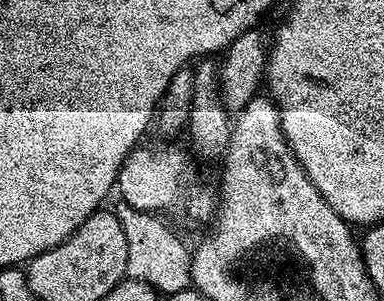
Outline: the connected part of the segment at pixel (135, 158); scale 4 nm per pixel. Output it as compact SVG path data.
M137 146L126 157L126 161L120 170L120 178L118 180L118 191L124 194L123 202L133 207L135 210L149 211L153 213L163 213L168 215L185 215L192 223L207 224L209 220L215 216L218 210L218 195L215 190L212 191L204 183L198 183L196 177L197 164L190 158L189 152L183 151L180 147L144 147Z

